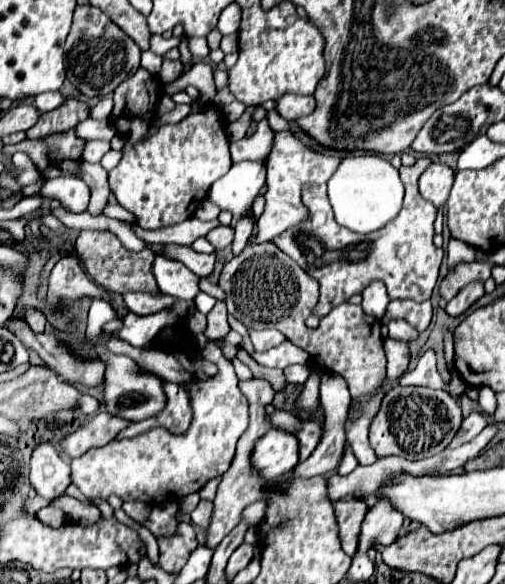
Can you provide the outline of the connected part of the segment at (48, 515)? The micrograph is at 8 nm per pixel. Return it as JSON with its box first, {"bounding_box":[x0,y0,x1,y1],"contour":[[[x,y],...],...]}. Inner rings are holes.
{"bounding_box":[37,506,64,528],"contour":[[[47,506],[37,512],[37,517],[44,524],[58,528],[64,523],[64,512],[56,507]]]}

